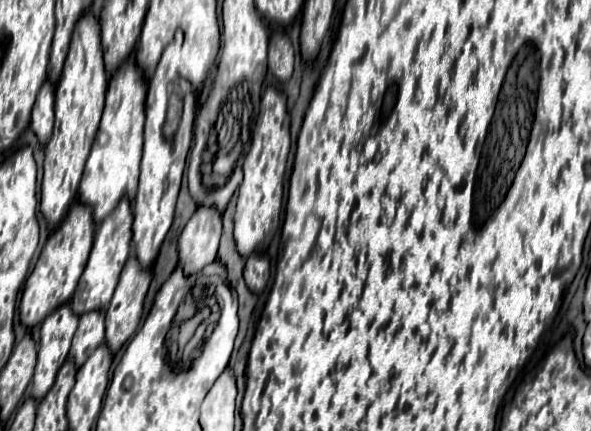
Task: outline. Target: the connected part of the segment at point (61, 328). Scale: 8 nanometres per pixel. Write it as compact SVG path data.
M69 304L53 310L41 324L41 340L39 340L39 356L33 376L31 396L39 402L55 382L55 374L67 358L71 338L77 330L77 314Z

